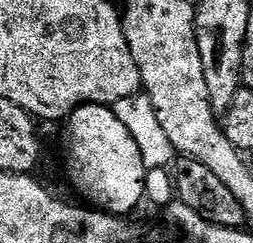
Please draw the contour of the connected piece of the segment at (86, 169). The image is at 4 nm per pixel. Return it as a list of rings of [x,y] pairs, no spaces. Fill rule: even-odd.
[[[112,105],[81,106],[69,115],[65,126],[65,170],[69,173],[69,182],[86,198],[84,201],[90,207],[104,210],[107,214],[129,216],[137,205],[146,201],[145,176],[147,163],[141,146],[135,135],[129,131],[129,126],[116,114]]]

